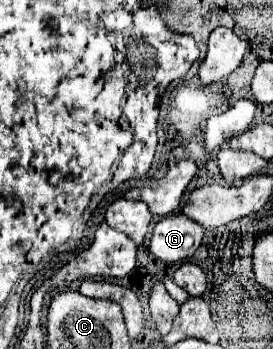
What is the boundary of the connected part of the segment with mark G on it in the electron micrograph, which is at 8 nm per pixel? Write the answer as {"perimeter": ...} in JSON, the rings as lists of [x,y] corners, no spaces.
{"perimeter":[[[170,214],[154,224],[150,252],[168,264],[190,258],[204,236],[204,228],[184,214]]]}

